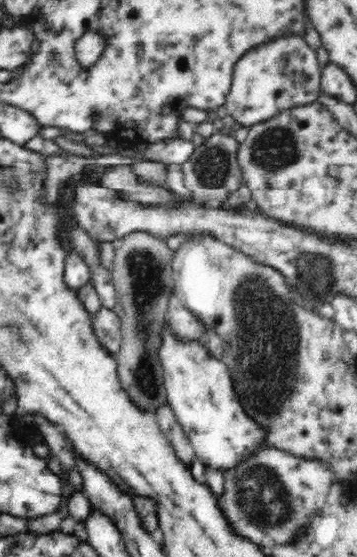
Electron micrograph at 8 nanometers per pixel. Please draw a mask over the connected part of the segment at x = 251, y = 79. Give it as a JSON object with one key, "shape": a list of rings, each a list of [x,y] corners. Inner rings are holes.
{"shape":[[[283,33],[281,37],[273,37],[257,46],[251,47],[233,65],[230,89],[226,98],[228,114],[243,126],[272,120],[280,115],[281,111],[297,106],[305,106],[319,99],[322,94],[320,89],[321,65],[319,64],[316,50],[305,42],[301,33]]]}

